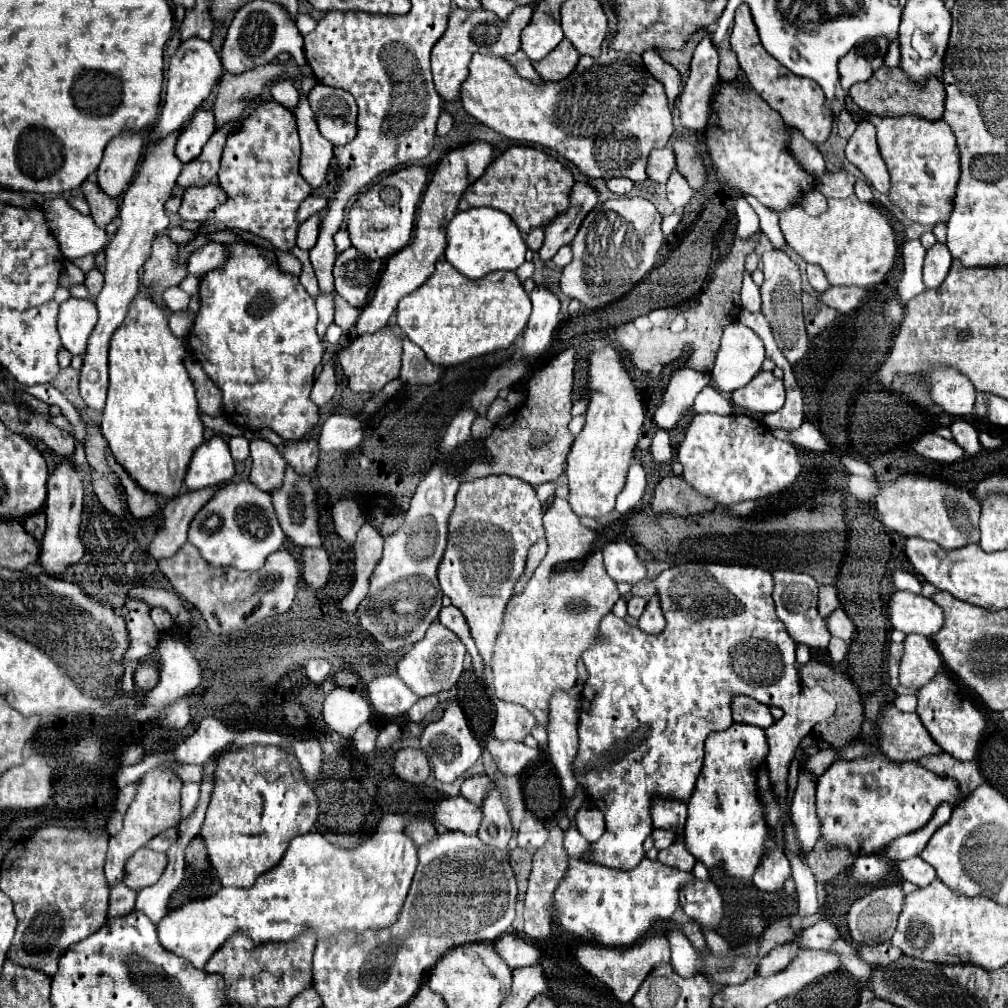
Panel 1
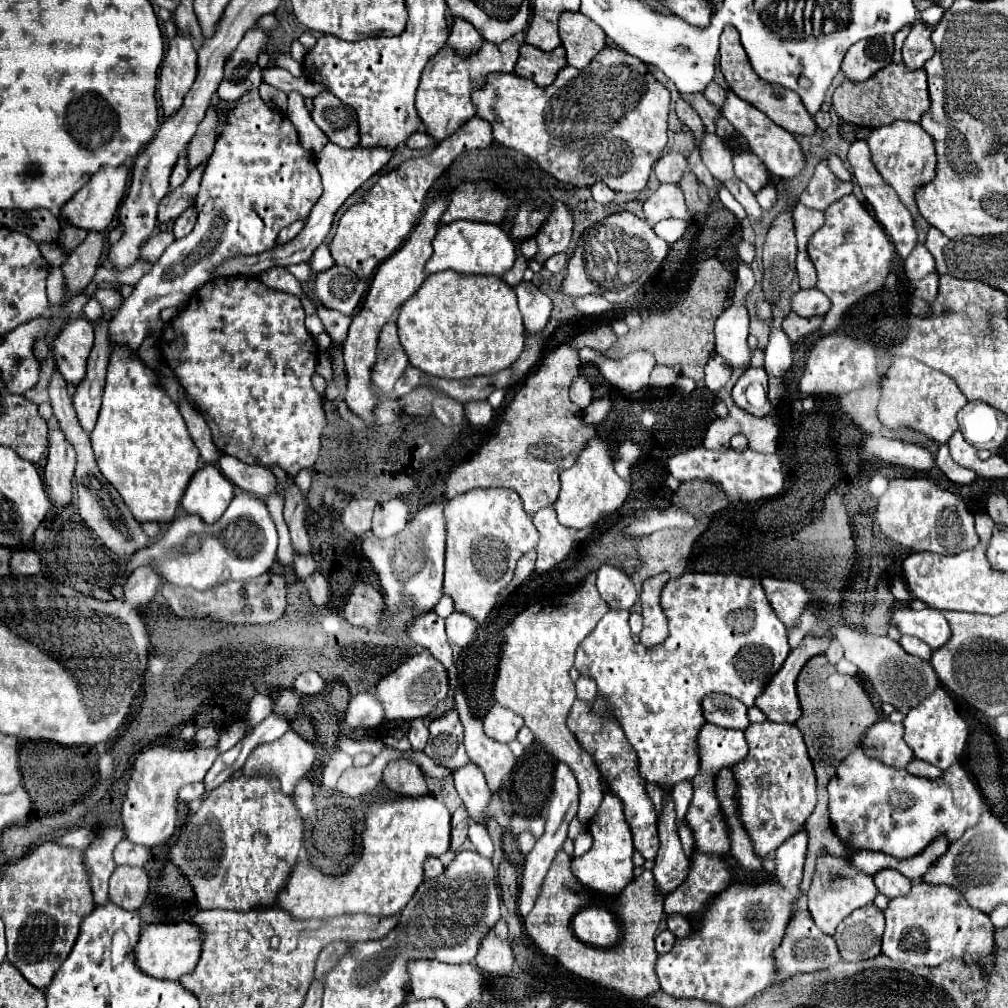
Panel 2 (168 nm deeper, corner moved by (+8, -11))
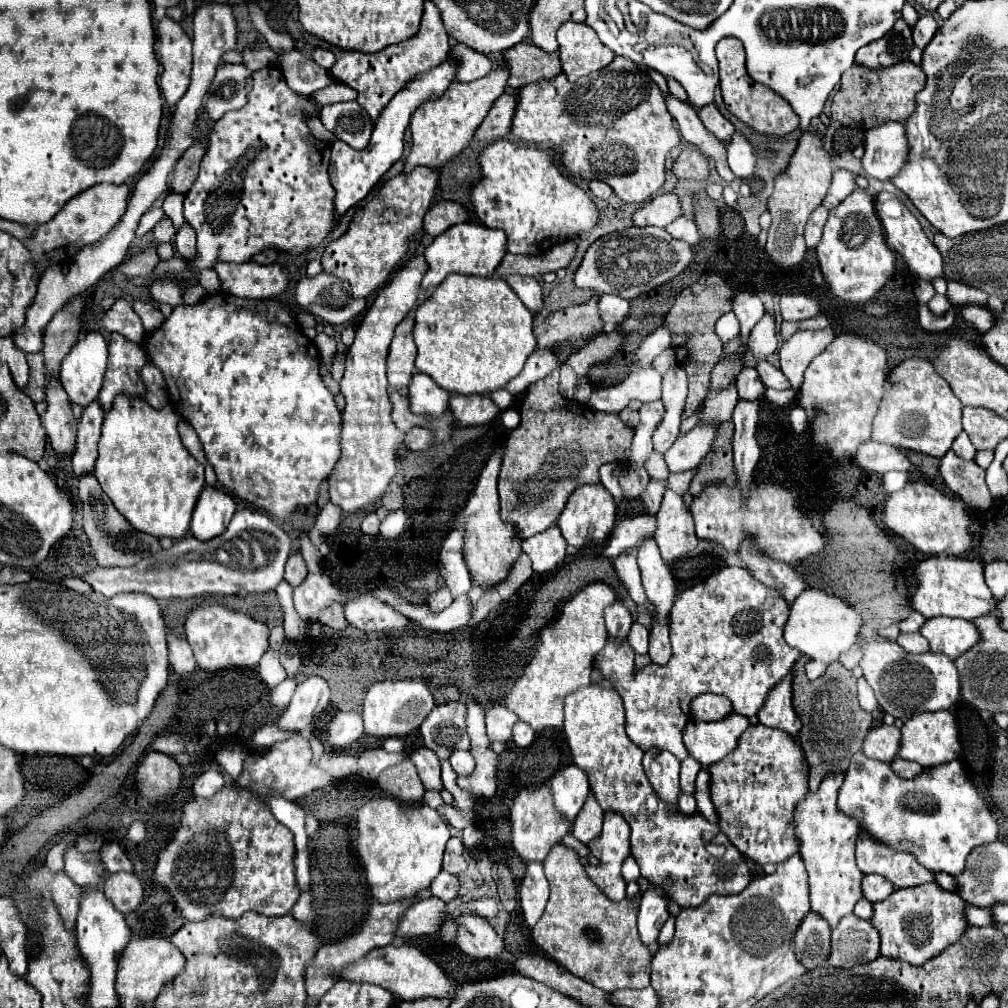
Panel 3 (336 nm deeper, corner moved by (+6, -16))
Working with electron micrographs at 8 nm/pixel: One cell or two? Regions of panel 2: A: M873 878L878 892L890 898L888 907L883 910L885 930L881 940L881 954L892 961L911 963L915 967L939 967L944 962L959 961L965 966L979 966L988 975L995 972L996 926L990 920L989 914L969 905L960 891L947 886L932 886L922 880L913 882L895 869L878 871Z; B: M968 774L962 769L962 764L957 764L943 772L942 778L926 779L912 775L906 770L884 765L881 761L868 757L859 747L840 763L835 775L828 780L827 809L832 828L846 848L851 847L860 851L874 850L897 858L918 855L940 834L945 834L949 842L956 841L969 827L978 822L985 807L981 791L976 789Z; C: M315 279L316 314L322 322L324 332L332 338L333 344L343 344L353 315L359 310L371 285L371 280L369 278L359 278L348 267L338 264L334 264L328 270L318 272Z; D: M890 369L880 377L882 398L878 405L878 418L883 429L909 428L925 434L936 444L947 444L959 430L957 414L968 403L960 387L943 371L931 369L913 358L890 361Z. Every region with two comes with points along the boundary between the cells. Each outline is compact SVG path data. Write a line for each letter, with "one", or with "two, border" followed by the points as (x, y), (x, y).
A: two, border (913, 882), (911, 889), (906, 894), (890, 899)
B: one
C: two, border (316, 303), (320, 302), (328, 308), (339, 310), (352, 316)
D: one

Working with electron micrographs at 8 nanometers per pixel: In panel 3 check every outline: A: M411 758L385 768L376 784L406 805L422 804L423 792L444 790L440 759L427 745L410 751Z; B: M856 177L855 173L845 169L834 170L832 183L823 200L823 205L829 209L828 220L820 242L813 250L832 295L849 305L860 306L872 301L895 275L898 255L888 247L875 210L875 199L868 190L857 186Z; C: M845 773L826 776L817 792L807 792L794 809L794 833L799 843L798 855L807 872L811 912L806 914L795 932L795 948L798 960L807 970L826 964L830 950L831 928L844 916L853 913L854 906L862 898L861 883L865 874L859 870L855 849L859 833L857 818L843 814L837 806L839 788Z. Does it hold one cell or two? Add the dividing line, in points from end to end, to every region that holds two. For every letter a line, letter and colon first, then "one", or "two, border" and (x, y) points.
A: two, border (409, 758), (417, 774), (425, 789)
B: two, border (857, 187), (834, 207), (829, 209)
C: two, border (811, 911), (819, 913), (831, 927)

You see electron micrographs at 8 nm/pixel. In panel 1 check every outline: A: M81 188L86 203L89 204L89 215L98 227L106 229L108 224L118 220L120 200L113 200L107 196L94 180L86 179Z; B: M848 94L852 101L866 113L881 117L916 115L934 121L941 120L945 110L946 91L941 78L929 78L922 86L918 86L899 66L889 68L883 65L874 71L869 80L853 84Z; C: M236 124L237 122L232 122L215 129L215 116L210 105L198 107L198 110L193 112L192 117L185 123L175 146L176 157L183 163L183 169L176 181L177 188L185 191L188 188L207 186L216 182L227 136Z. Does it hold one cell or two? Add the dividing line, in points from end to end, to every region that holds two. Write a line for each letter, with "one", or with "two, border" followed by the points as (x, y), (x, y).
A: one
B: one
C: two, border (215, 129), (203, 145), (201, 152), (183, 164)

